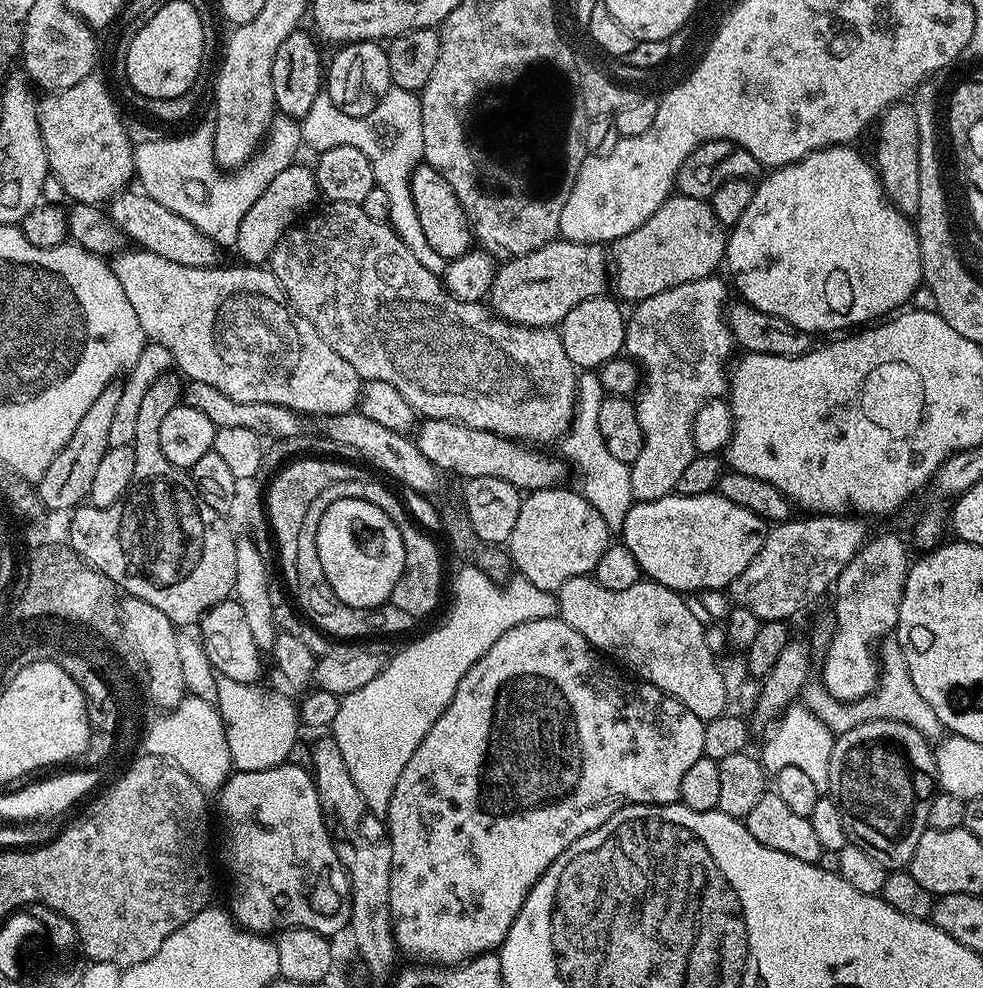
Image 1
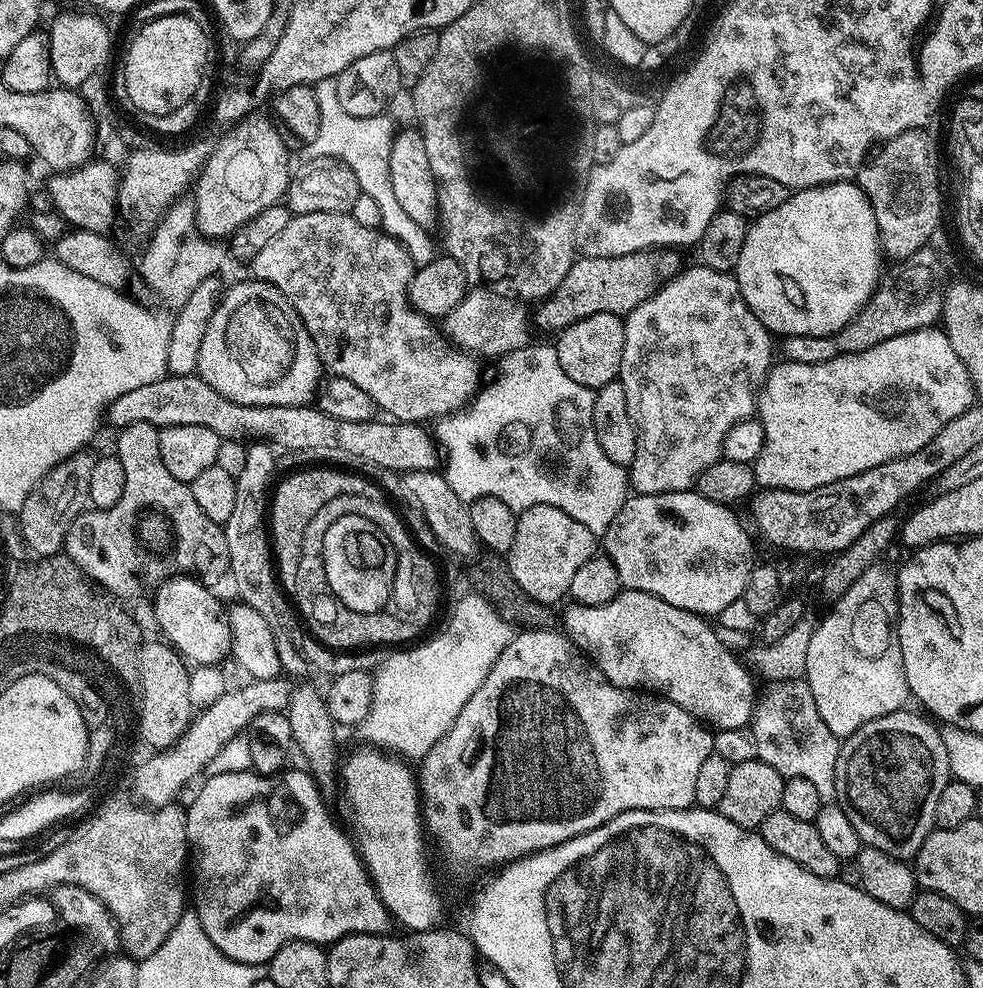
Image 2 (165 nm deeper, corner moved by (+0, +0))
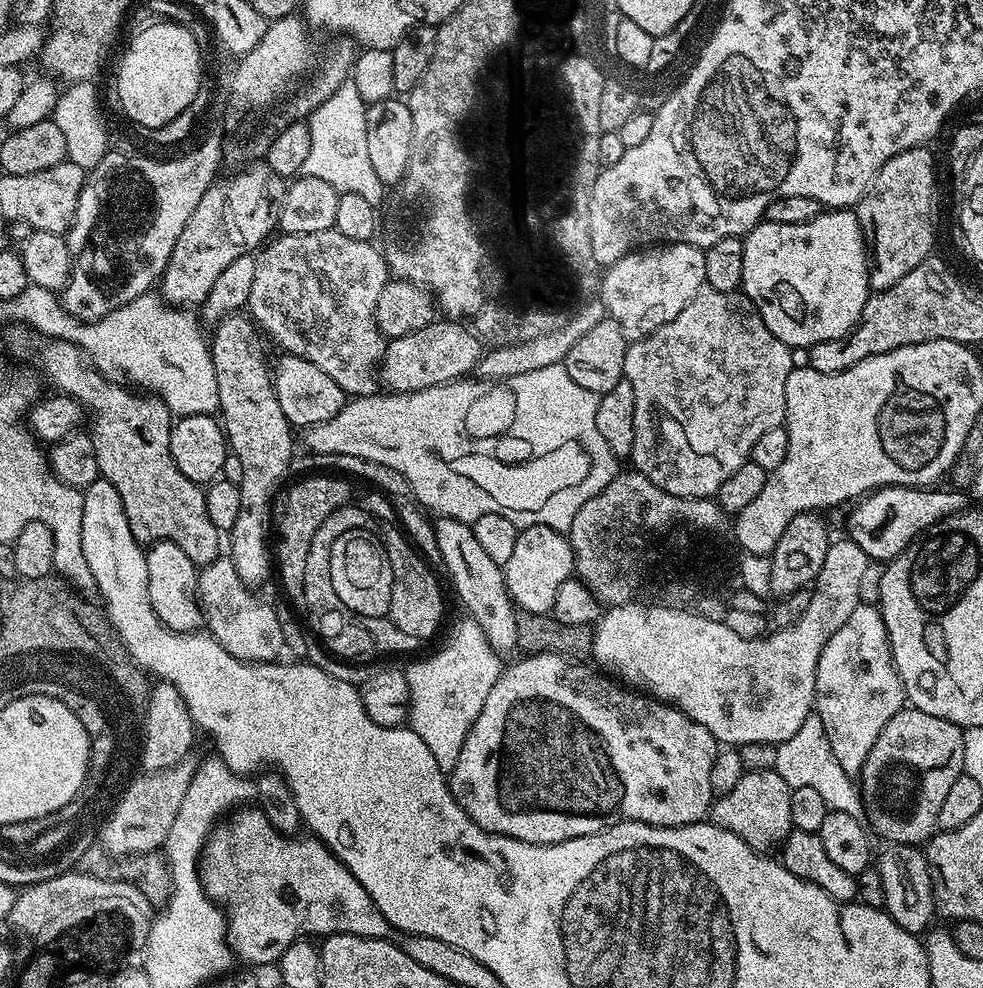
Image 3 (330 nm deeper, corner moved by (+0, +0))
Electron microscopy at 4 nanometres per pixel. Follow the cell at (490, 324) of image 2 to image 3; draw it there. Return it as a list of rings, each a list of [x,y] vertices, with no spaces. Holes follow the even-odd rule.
[[[440,318],[413,333],[389,339],[378,369],[383,387],[385,384],[388,387],[385,389],[393,393],[407,394],[467,377],[480,363],[482,347],[479,338],[467,332],[464,326],[463,323]]]

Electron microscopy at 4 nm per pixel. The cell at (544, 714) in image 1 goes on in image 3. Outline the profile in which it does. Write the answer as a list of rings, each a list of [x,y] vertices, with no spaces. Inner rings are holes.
[[[534,652],[521,655],[519,658],[521,660],[514,661],[509,668],[507,665],[501,671],[498,682],[494,682],[494,690],[490,690],[486,706],[482,706],[482,714],[478,714],[474,726],[470,726],[470,734],[466,734],[462,754],[458,754],[458,762],[450,773],[450,787],[454,798],[460,807],[466,810],[466,814],[470,814],[470,818],[477,826],[488,832],[509,836],[522,842],[557,844],[563,840],[573,840],[579,836],[601,832],[603,828],[620,824],[623,820],[681,828],[687,824],[701,823],[709,815],[714,799],[710,786],[710,769],[714,767],[718,742],[710,734],[710,730],[706,730],[706,726],[694,722],[687,714],[679,712],[671,704],[665,704],[662,700],[621,686],[615,679],[601,674],[595,667],[587,668],[584,662],[577,662],[575,659],[559,656],[553,652]]]

